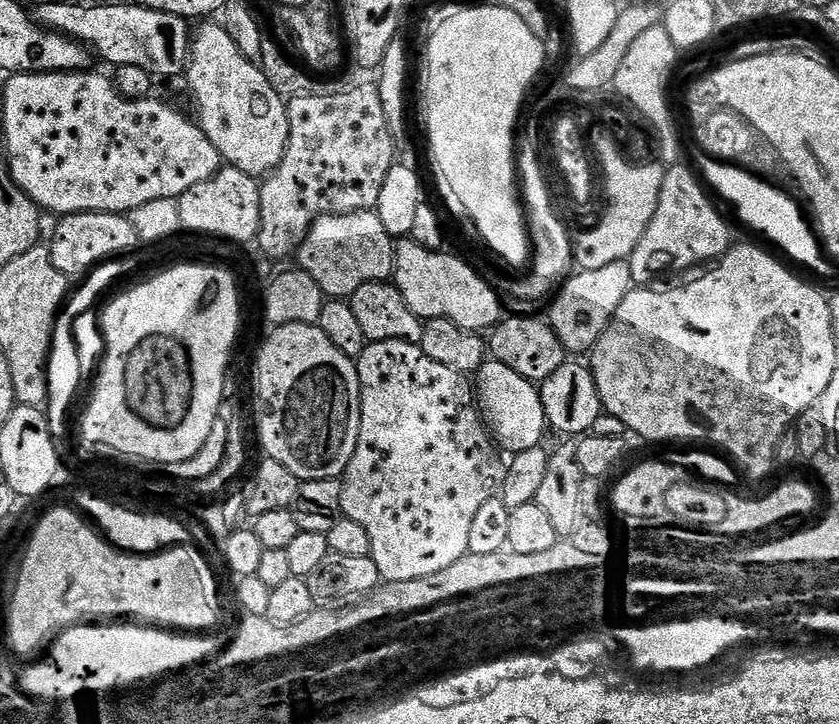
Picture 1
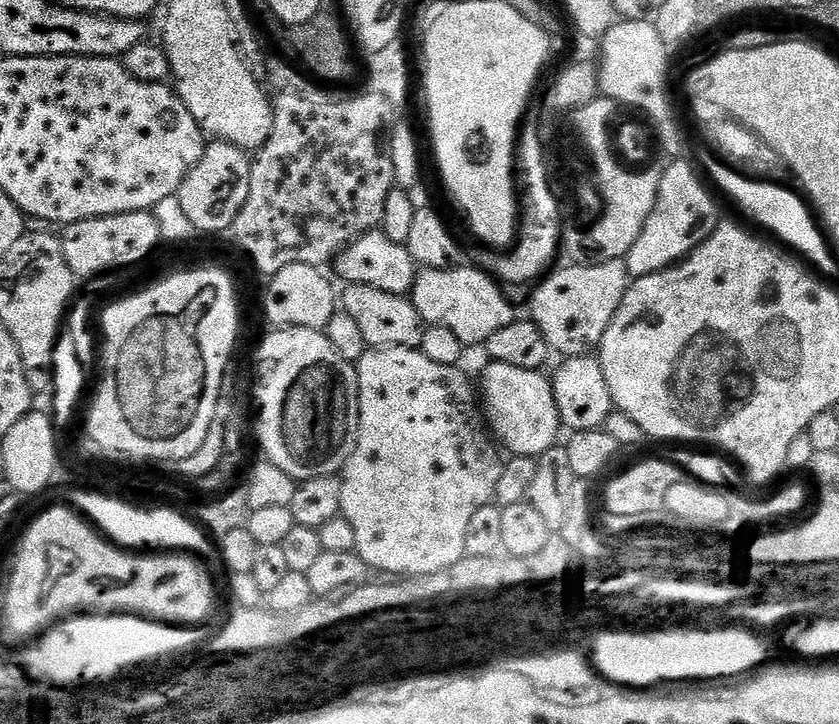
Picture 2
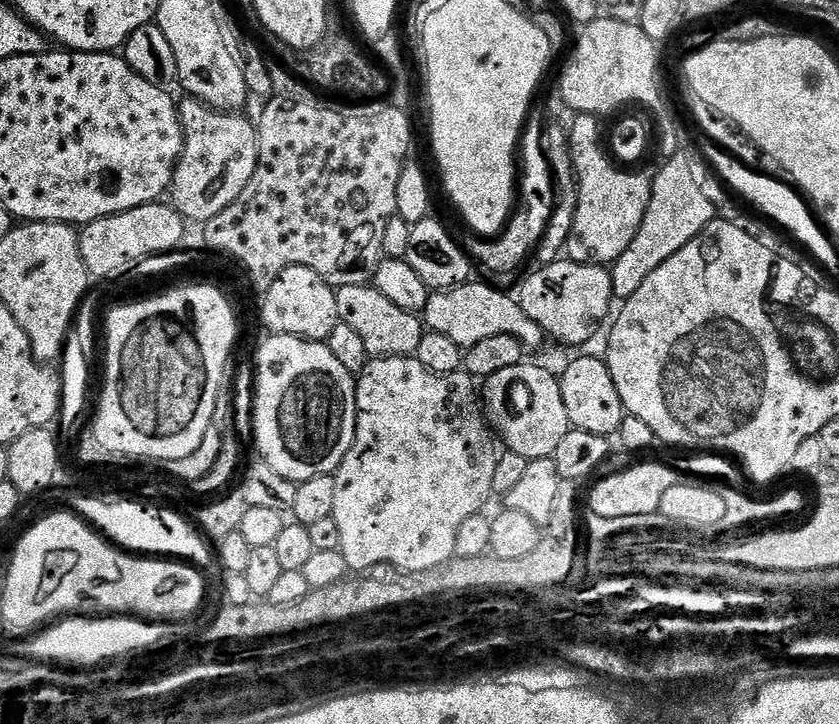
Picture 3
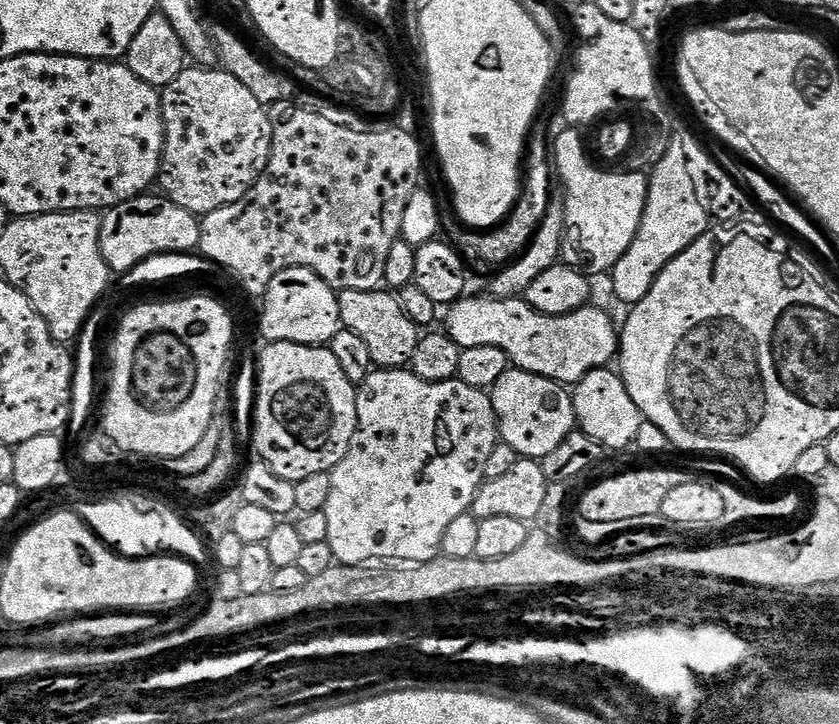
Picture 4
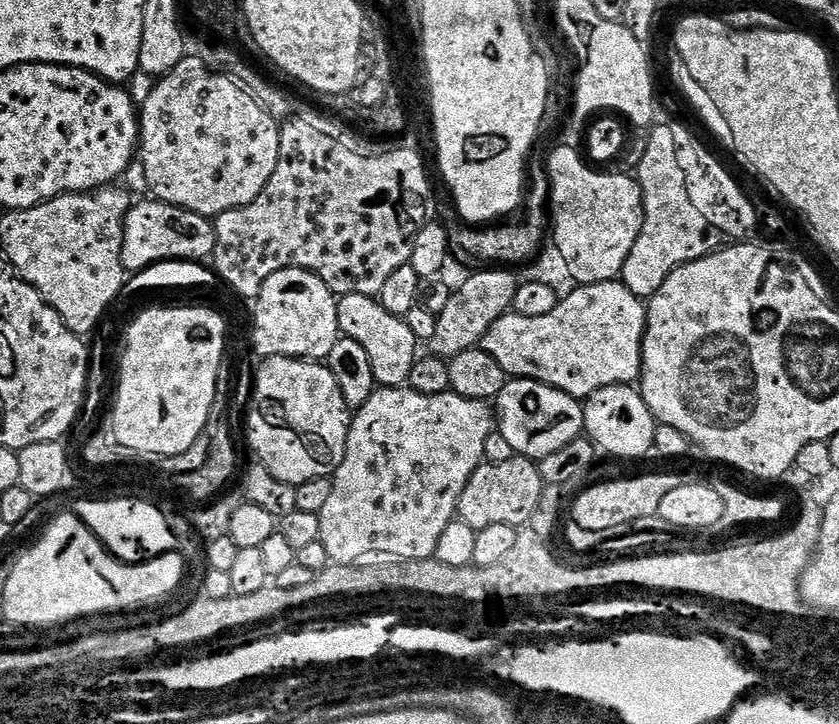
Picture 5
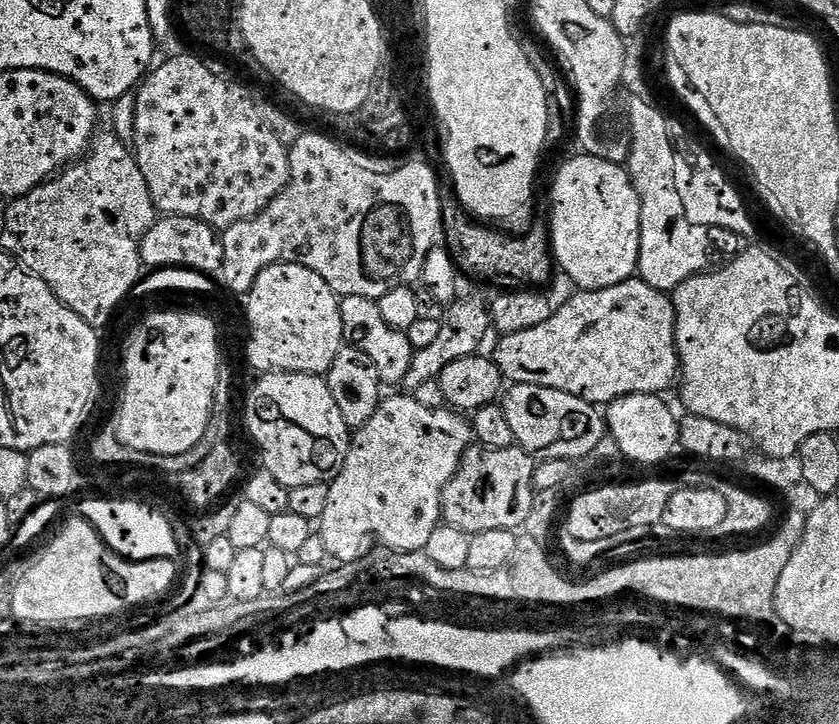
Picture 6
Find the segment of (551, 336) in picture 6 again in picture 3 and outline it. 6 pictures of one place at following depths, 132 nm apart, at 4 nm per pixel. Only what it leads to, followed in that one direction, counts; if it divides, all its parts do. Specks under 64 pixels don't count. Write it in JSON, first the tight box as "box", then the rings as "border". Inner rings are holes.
{"box":[422,282,546,349],"border":[[[467,282],[444,291],[433,291],[422,313],[427,331],[446,334],[446,338],[458,342],[460,348],[474,346],[482,338],[491,338],[494,334],[510,334],[524,343],[525,349],[540,348],[546,343],[544,331],[539,328],[522,310],[519,299],[507,296],[488,284]]]}

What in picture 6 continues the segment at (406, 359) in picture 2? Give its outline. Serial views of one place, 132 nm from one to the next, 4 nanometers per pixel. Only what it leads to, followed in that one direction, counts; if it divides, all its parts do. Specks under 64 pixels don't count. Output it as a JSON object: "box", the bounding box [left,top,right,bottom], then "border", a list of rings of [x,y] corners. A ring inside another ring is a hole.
{"box":[318,394,474,565],"border":[[[403,394],[404,396],[392,396],[381,399],[378,410],[376,411],[376,420],[400,420],[400,436],[364,436],[368,434],[356,434],[351,437],[348,445],[348,457],[340,471],[337,472],[335,480],[328,484],[330,490],[330,498],[326,502],[326,514],[322,514],[322,518],[318,522],[318,534],[322,538],[322,542],[326,542],[326,550],[329,557],[334,561],[340,560],[341,565],[355,564],[362,555],[360,543],[368,540],[373,536],[380,544],[385,544],[385,549],[394,552],[423,552],[426,542],[430,542],[430,534],[434,534],[434,530],[442,522],[440,507],[442,506],[442,490],[446,486],[446,482],[450,482],[450,478],[454,476],[462,458],[466,454],[466,450],[473,447],[474,437],[472,434],[472,425],[461,413],[445,406],[438,410],[430,410],[430,406],[422,406],[422,402],[418,402],[415,395]]]}

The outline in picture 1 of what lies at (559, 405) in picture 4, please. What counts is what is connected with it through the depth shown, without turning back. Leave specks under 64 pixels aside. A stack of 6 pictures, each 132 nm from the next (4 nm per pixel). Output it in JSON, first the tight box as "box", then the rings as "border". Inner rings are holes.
{"box":[474,358,546,453],"border":[[[488,358],[474,374],[474,395],[485,428],[505,453],[541,447],[546,421],[540,389],[533,381],[522,378],[522,374],[514,374],[510,366],[502,366],[502,362]]]}

